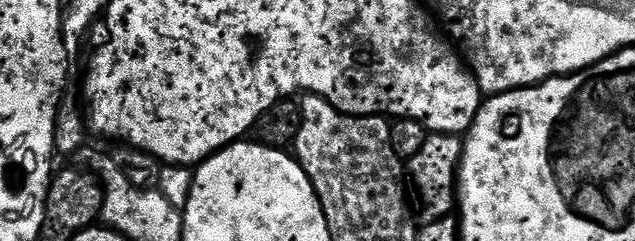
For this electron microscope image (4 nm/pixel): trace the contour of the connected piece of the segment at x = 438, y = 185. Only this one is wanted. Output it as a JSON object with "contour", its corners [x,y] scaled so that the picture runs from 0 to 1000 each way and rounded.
{"contour":[[[690,548],[672,564],[658,639],[641,651],[639,747],[646,768],[646,863],[663,934],[687,925],[713,892],[721,846],[721,718],[729,618],[724,564]]]}

